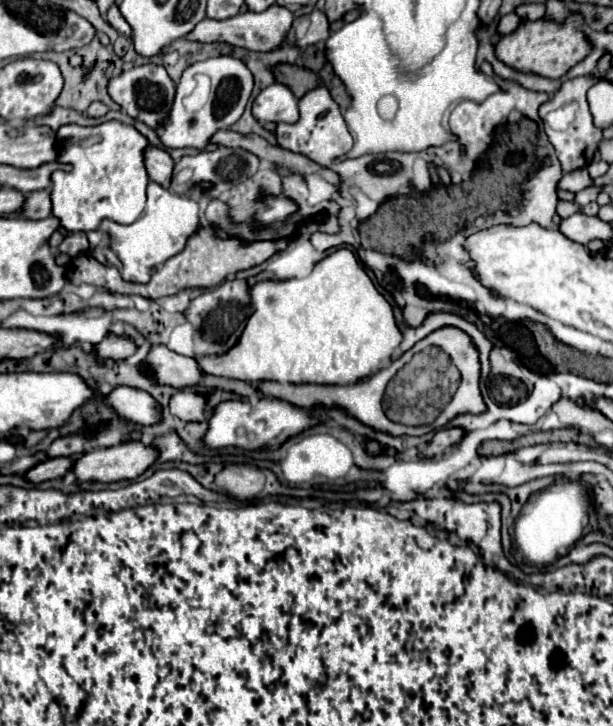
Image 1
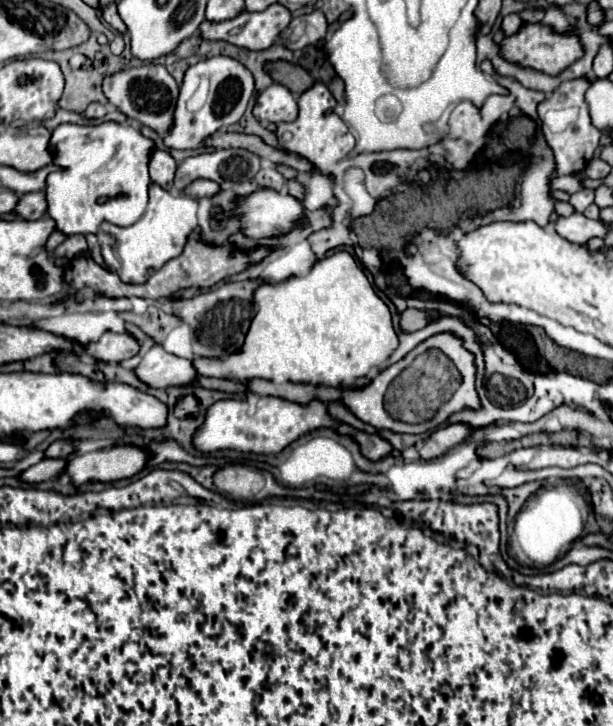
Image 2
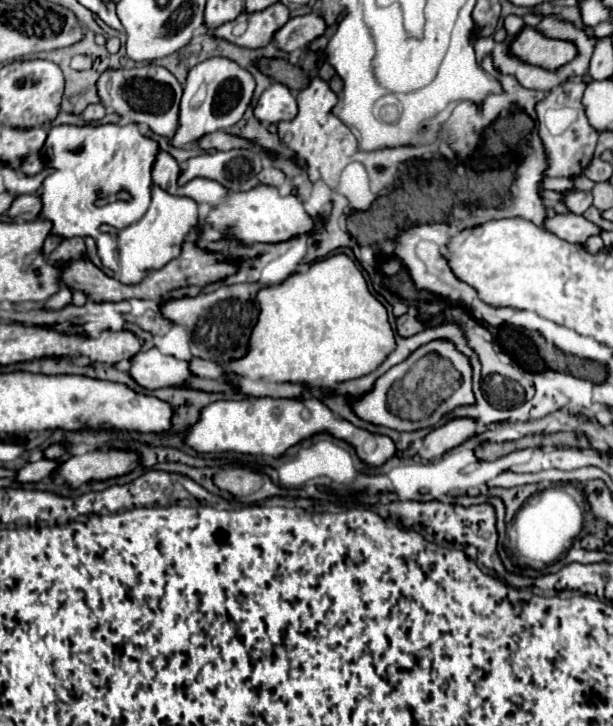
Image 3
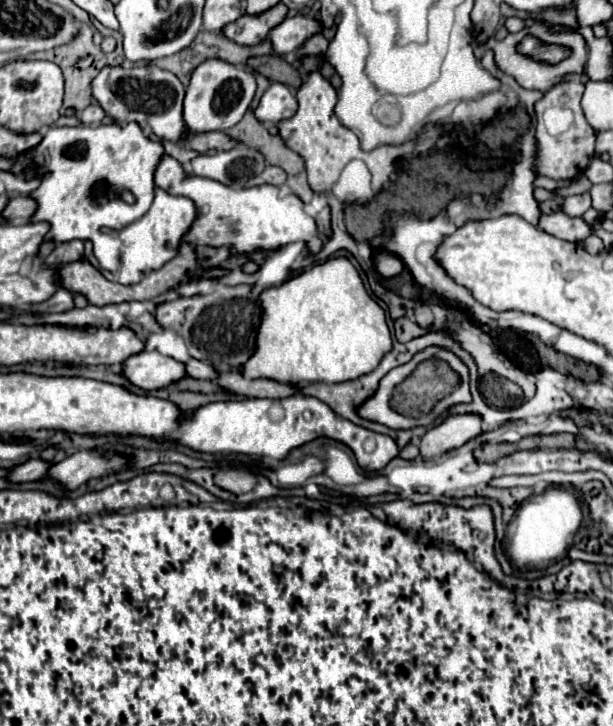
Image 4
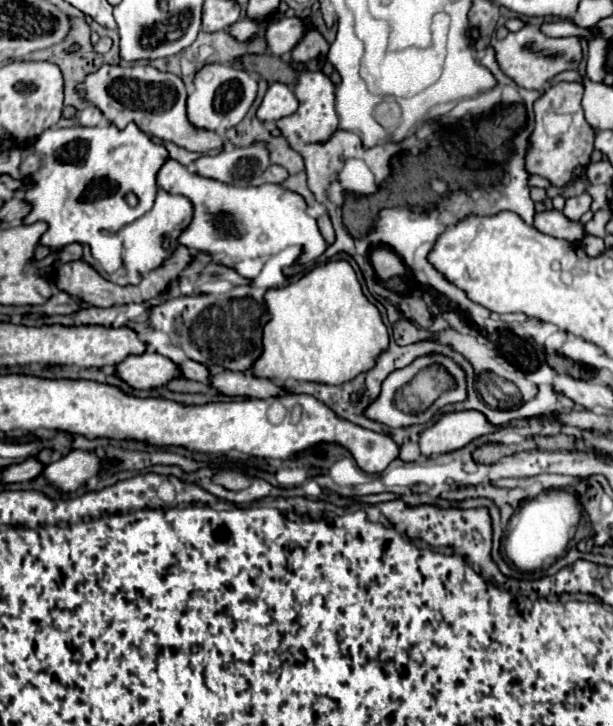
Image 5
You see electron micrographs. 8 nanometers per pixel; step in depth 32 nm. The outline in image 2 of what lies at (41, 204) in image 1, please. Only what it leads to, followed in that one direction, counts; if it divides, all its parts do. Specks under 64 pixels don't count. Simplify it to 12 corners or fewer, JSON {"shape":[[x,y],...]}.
{"shape":[[44,192],[22,194],[14,206],[20,220],[44,218]]}

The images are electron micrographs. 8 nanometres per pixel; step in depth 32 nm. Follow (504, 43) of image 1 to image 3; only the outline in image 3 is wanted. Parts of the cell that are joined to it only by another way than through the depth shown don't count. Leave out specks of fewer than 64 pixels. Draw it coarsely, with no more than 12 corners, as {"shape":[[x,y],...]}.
{"shape":[[524,28],[512,44],[516,56],[558,68],[576,56],[564,40]]}

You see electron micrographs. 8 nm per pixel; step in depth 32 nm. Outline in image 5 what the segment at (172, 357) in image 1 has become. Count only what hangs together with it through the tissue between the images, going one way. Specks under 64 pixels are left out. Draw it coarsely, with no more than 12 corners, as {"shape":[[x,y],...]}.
{"shape":[[156,352],[128,356],[116,376],[136,390],[160,388],[176,364]]}

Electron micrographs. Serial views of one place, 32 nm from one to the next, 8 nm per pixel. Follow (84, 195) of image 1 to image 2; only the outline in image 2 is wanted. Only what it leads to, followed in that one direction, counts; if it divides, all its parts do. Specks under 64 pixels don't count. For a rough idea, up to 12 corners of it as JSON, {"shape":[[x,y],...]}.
{"shape":[[116,122],[60,124],[46,216],[64,236],[130,226],[156,146]]}

